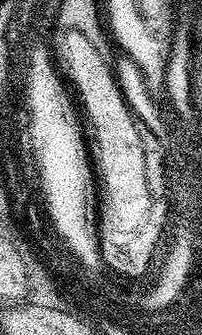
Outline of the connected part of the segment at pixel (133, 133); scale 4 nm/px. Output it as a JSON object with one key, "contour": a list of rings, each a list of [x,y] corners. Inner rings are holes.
{"contour":[[[66,30],[61,36],[62,43],[65,46],[65,58],[62,67],[67,70],[71,75],[71,80],[75,83],[75,92],[79,95],[79,100],[83,103],[83,112],[87,115],[87,120],[91,123],[91,142],[89,138],[89,156],[93,161],[93,172],[97,177],[99,175],[99,220],[97,218],[97,233],[98,239],[101,241],[102,247],[107,250],[120,250],[119,248],[128,247],[131,244],[134,232],[141,230],[143,223],[142,212],[145,211],[145,186],[143,184],[146,180],[145,172],[145,154],[143,153],[143,145],[145,143],[145,137],[139,133],[139,128],[135,125],[135,116],[131,113],[132,105],[128,100],[123,97],[121,90],[119,89],[119,83],[115,80],[115,73],[112,65],[109,63],[108,57],[101,54],[101,50],[97,50],[97,46],[93,46],[93,42],[89,42],[89,38],[85,38],[85,34],[81,34],[77,30]]]}

